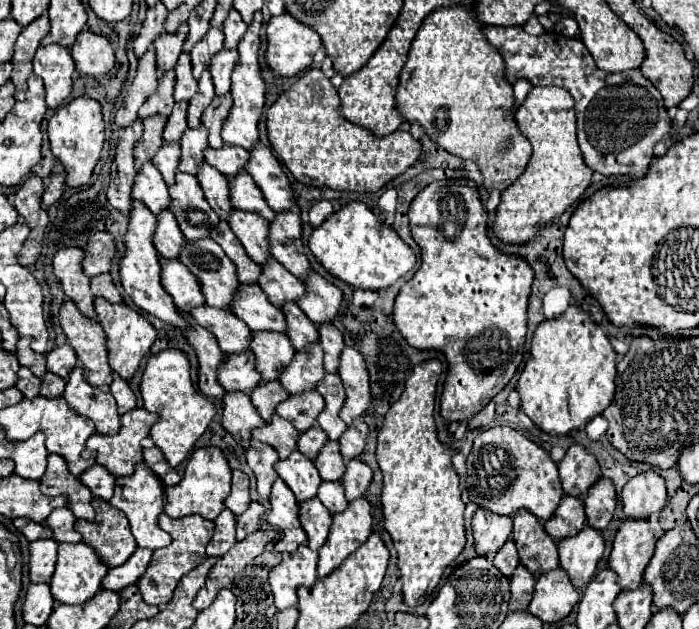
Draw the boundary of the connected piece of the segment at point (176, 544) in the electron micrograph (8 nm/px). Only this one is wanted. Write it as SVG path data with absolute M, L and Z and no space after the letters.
M160 514L158 520L162 530L168 530L168 534L172 536L172 544L166 548L160 548L154 552L148 570L144 572L144 576L140 576L138 580L138 588L142 592L142 598L148 604L154 606L162 606L168 604L174 596L174 588L180 582L180 578L184 574L188 574L192 568L196 568L202 560L206 560L206 544L210 542L210 538L214 536L214 522L204 520L202 516L186 516L186 518L170 518L166 514Z

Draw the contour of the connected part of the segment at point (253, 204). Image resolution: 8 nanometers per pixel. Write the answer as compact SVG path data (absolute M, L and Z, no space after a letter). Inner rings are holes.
M240 172L240 176L236 176L236 180L230 180L230 188L232 188L232 206L234 208L238 208L242 212L258 214L270 222L276 218L276 212L264 202L260 188L254 184L252 176L248 176L246 172Z

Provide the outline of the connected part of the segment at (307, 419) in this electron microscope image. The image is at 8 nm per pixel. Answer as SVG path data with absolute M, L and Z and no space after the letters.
M304 392L304 396L290 396L276 408L276 414L292 422L298 432L306 432L316 424L316 418L324 410L324 398L320 392Z

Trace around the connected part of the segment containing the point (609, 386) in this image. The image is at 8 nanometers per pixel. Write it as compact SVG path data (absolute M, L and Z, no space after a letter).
M570 306L562 316L538 324L530 360L518 378L516 390L520 392L524 414L536 426L548 434L568 434L604 412L614 396L614 378L616 352L608 336L586 310Z

